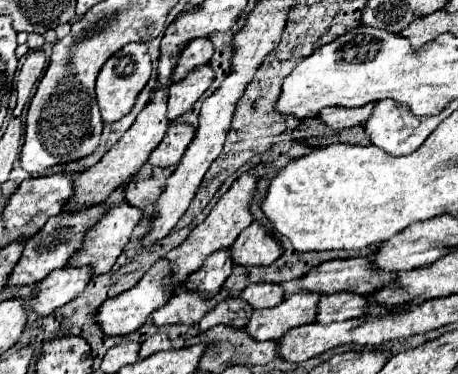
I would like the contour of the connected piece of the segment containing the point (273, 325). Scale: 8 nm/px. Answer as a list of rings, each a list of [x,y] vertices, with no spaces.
[[[297,293],[273,309],[255,311],[245,331],[255,341],[277,341],[285,331],[315,321],[319,297],[319,293]]]

